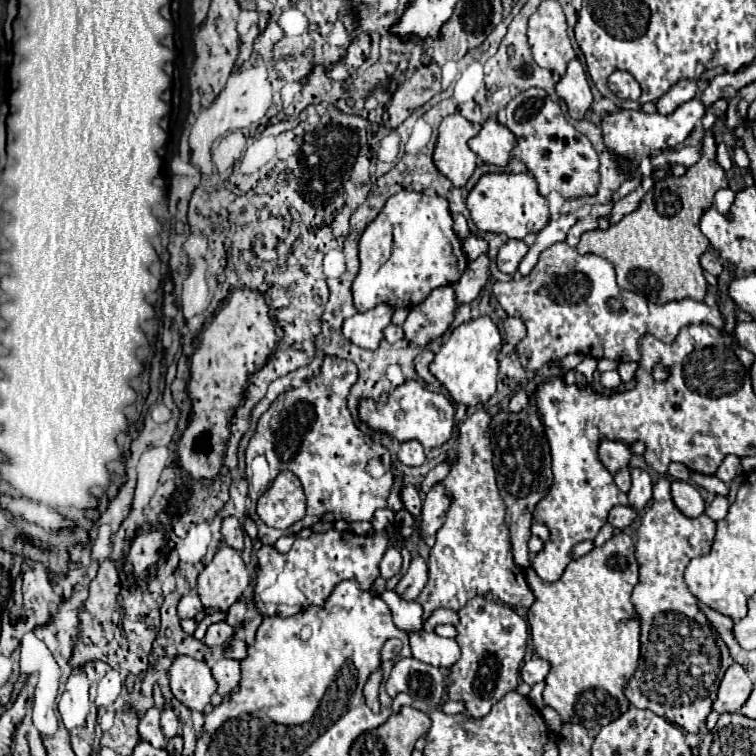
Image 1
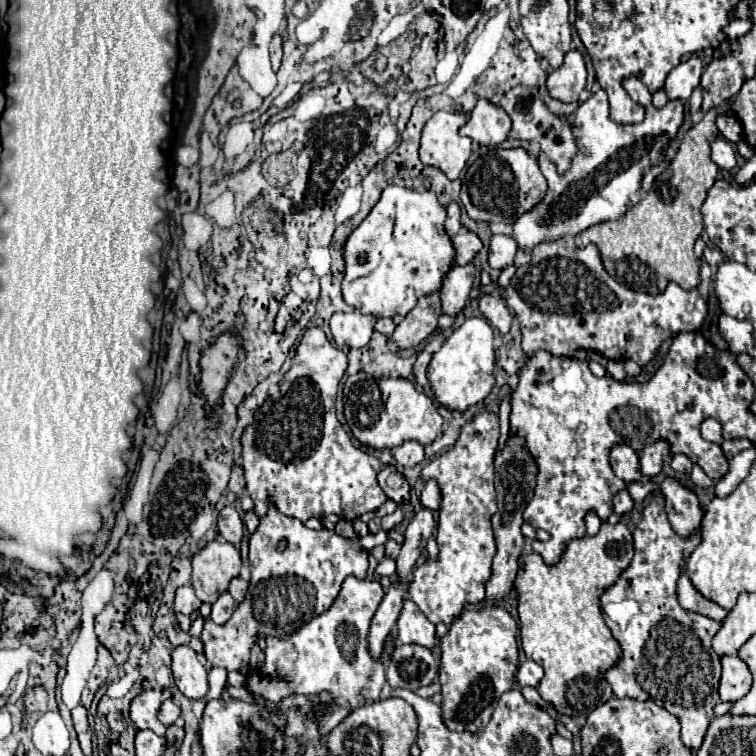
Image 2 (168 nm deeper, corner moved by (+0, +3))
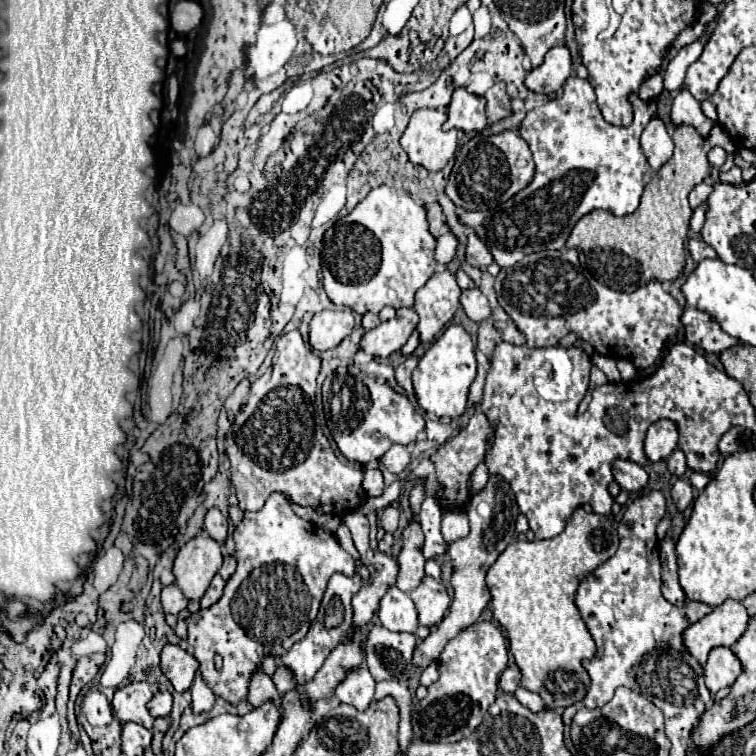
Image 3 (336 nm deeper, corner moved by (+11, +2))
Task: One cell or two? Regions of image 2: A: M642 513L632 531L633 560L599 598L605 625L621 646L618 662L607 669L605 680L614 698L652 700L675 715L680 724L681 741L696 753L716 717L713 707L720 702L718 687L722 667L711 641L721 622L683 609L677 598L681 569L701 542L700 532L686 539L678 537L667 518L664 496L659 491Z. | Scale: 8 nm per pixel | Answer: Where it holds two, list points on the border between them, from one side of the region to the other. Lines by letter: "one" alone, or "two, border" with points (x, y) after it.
A: one

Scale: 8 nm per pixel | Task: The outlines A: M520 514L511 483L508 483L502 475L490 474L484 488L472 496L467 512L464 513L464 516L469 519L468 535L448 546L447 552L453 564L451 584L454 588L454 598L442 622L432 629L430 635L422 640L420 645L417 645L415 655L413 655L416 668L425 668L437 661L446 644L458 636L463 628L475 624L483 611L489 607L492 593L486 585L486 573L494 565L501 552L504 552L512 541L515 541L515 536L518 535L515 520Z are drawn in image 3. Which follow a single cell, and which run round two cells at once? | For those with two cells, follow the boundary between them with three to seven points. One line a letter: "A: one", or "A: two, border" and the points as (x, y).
A: one

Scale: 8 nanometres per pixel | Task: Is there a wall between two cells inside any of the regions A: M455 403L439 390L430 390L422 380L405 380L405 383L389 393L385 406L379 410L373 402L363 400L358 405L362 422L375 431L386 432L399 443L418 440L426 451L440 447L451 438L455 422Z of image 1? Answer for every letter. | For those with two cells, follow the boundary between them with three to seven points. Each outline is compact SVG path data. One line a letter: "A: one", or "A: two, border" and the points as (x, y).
A: one

